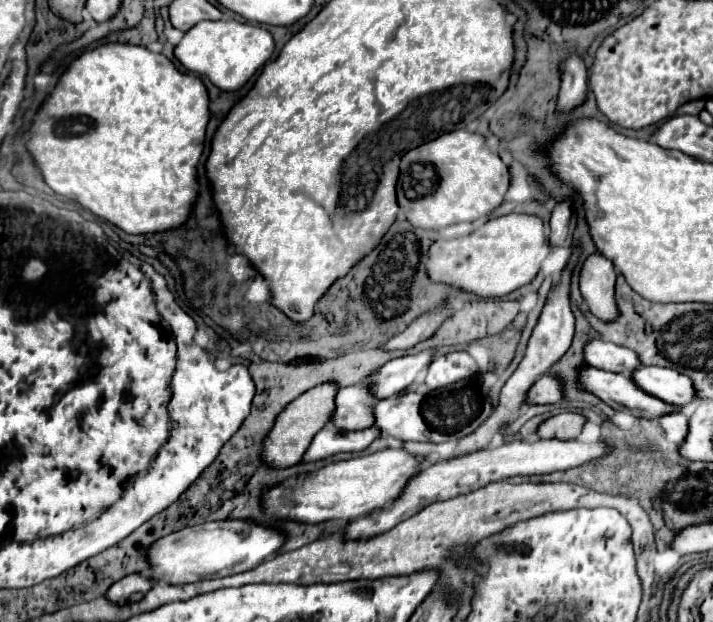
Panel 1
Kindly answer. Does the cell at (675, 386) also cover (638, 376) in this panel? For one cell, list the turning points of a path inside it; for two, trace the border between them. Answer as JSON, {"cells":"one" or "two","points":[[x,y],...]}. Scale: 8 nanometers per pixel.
{"cells":"one","points":[[668,386]]}

